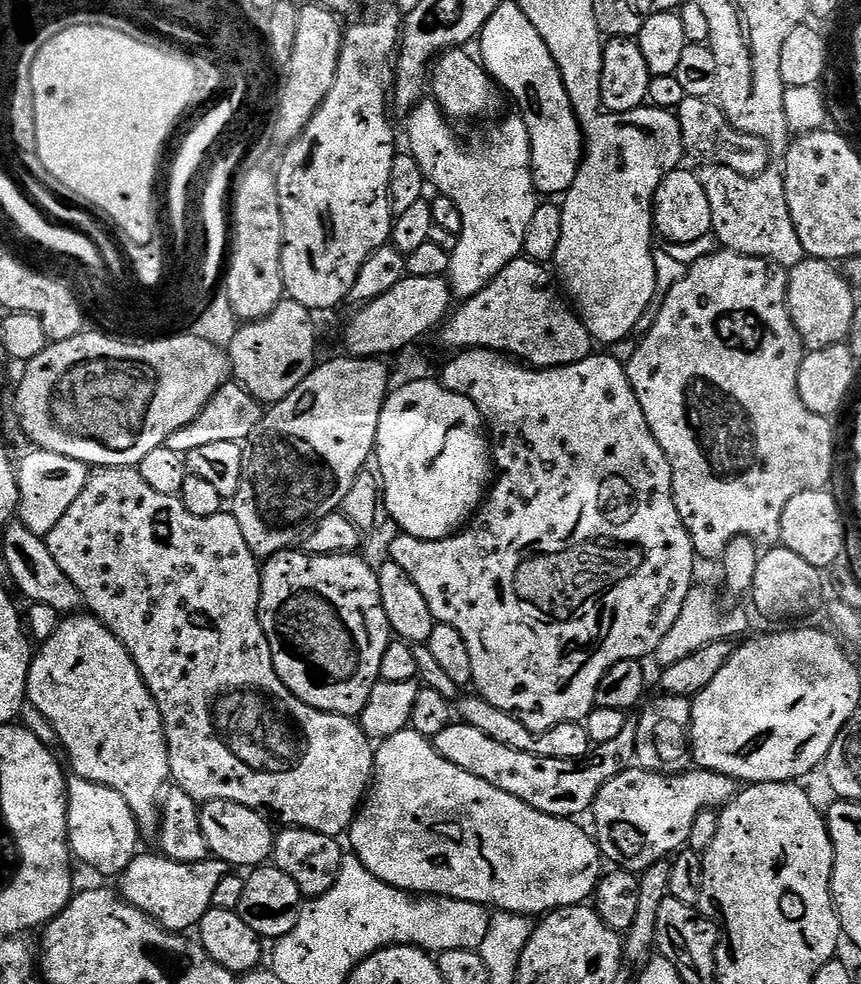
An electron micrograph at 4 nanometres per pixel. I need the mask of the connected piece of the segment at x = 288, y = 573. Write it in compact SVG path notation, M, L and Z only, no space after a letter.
M277 551L276 555L263 561L260 573L260 625L268 639L270 654L274 662L274 670L278 678L297 696L303 704L309 704L320 712L335 712L337 716L356 718L361 715L370 698L372 688L380 680L382 654L386 654L386 646L393 639L394 633L386 618L386 610L380 597L380 577L375 567L371 568L360 554L341 554L338 556L314 556L307 551L284 552Z

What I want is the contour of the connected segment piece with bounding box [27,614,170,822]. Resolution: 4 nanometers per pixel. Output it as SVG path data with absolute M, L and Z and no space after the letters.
M72 614L61 619L54 638L43 641L33 655L27 699L48 719L59 743L64 743L77 777L113 788L129 803L138 821L152 820L155 816L157 819L156 795L170 780L164 721L126 646L106 625L91 614Z

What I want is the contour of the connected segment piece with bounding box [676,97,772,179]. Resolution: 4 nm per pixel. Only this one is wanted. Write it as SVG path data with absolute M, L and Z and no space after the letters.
M685 97L676 109L685 157L704 166L734 170L742 177L752 179L769 169L770 154L767 141L747 135L733 127L719 105L701 97Z

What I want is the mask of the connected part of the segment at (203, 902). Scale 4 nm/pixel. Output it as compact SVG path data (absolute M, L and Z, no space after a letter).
M137 854L133 858L118 877L119 895L129 906L137 908L143 915L152 917L165 930L187 933L187 928L195 929L208 911L218 882L222 882L222 878L229 875L229 865L215 858L180 864L177 860L169 860L163 854L155 855Z

